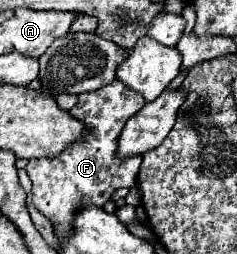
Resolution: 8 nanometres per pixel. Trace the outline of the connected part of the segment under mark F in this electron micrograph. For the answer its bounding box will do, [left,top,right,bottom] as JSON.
[26,81,146,237]

